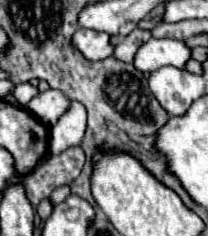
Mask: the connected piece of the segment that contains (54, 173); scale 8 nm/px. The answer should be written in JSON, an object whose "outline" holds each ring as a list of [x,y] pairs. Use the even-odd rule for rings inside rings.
{"outline":[[[73,146],[63,154],[51,156],[47,164],[35,168],[29,176],[23,178],[27,198],[31,200],[31,204],[37,206],[43,198],[49,198],[49,194],[55,188],[75,180],[81,174],[83,164],[85,164],[83,150],[79,146]]]}

